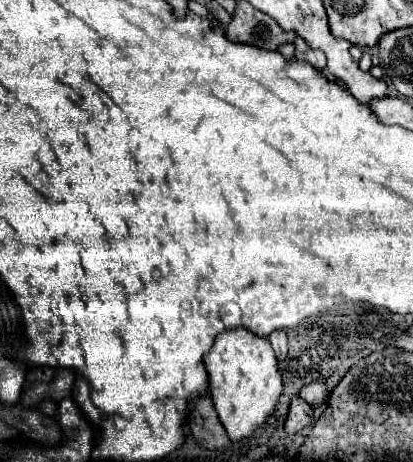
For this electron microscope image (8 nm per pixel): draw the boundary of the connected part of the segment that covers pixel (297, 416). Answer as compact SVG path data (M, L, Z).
M294 398L292 404L290 404L288 418L286 418L286 432L288 434L298 434L300 430L304 430L306 426L310 426L312 422L314 422L312 408L304 400Z

